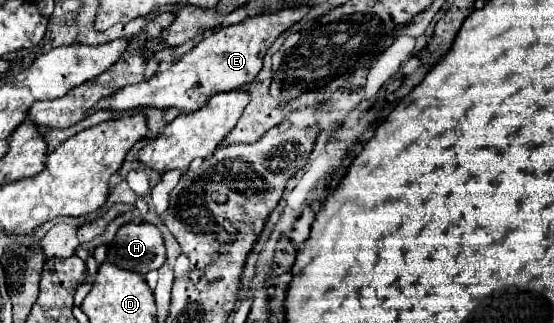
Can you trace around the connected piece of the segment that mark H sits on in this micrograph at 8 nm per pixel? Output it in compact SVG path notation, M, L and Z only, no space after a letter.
M126 223L108 245L108 261L122 269L146 275L164 265L166 247L162 233L150 223Z

